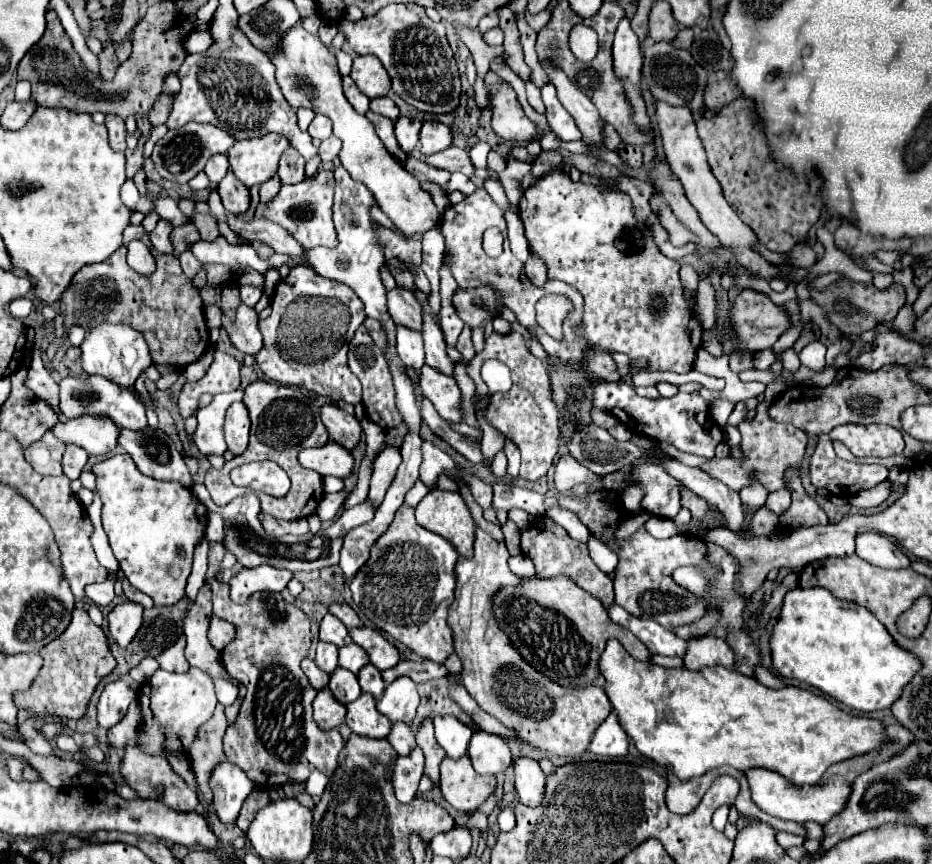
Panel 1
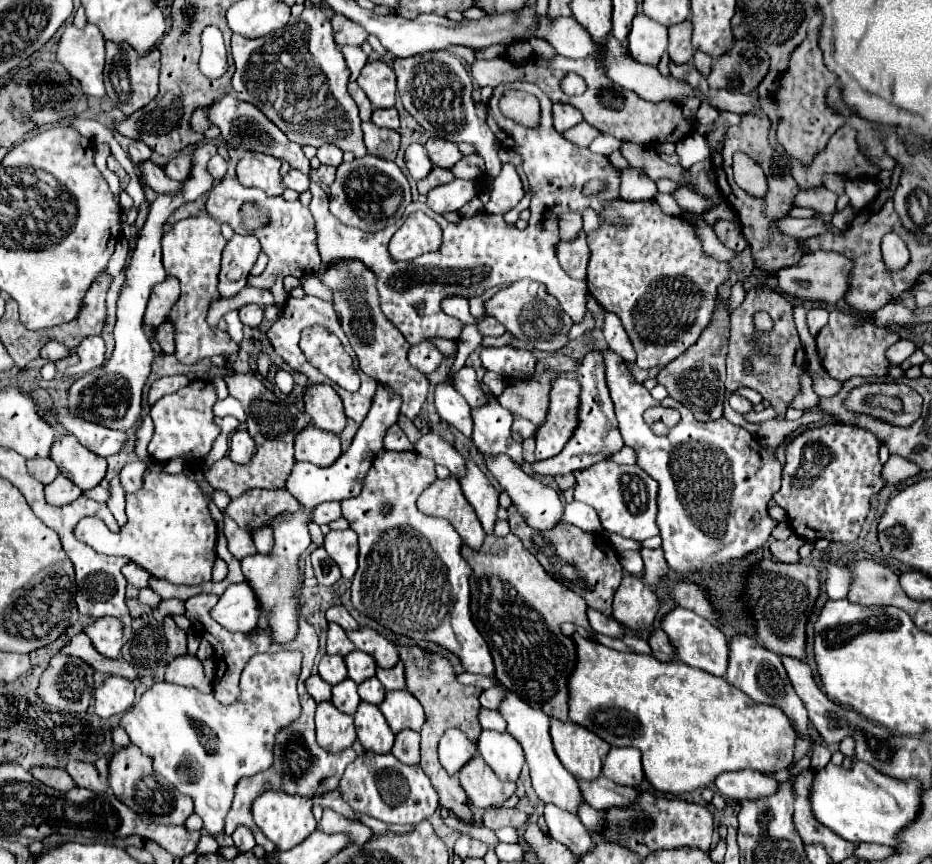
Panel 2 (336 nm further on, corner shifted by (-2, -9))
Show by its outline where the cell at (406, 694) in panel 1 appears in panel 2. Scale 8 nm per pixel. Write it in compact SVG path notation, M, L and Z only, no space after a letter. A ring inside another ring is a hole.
M406 689L386 691L386 699L380 703L380 711L384 713L394 733L400 733L402 729L420 731L420 727L424 725L422 705Z

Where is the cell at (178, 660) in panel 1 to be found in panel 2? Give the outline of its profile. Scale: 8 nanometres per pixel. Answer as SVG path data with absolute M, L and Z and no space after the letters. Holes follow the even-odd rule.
M166 617L164 631L166 631L166 637L168 637L168 653L170 653L170 657L184 655L186 653L186 633L174 623L172 617Z

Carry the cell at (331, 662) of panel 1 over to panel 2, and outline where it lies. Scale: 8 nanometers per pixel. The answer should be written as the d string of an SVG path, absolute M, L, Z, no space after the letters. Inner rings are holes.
M324 655L318 667L320 667L320 671L318 671L320 677L324 681L328 681L330 685L336 685L348 677L344 657L340 657L340 655Z

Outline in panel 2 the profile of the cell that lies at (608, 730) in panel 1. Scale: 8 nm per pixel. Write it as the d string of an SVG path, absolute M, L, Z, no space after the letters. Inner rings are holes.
M612 747L604 759L602 771L618 785L638 787L644 781L640 751L634 747Z

